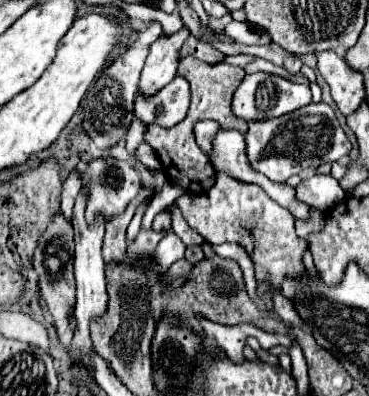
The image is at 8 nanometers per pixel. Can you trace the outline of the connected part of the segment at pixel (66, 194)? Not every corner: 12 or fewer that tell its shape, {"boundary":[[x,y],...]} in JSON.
{"boundary":[[72,169],[62,183],[62,211],[70,219],[78,191],[80,171]]}

